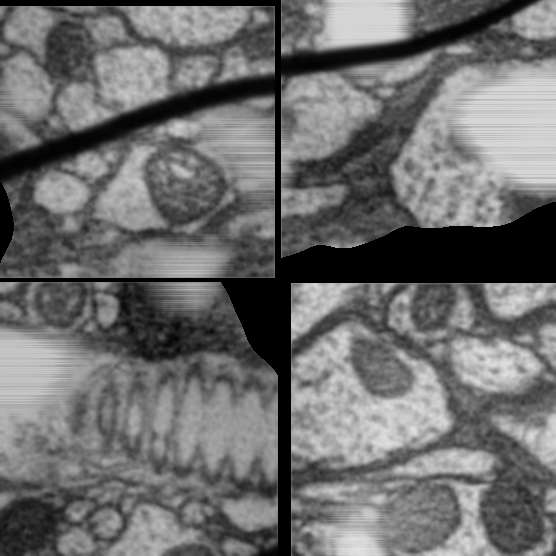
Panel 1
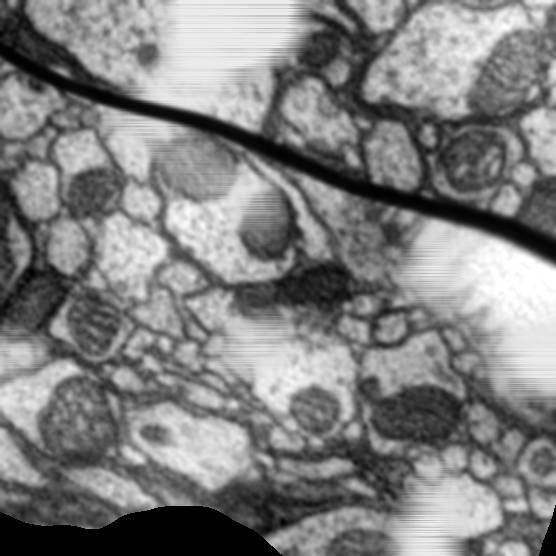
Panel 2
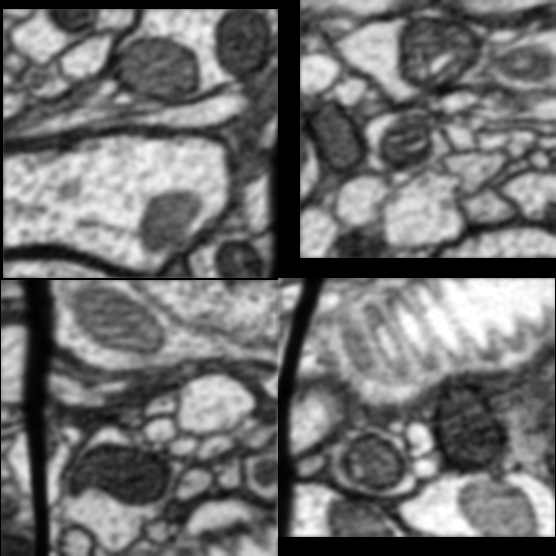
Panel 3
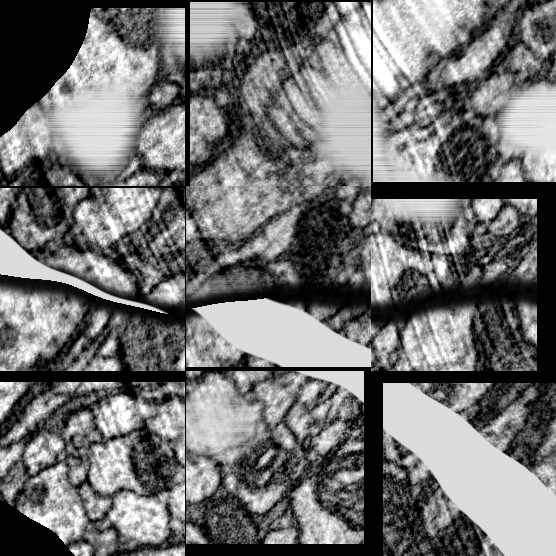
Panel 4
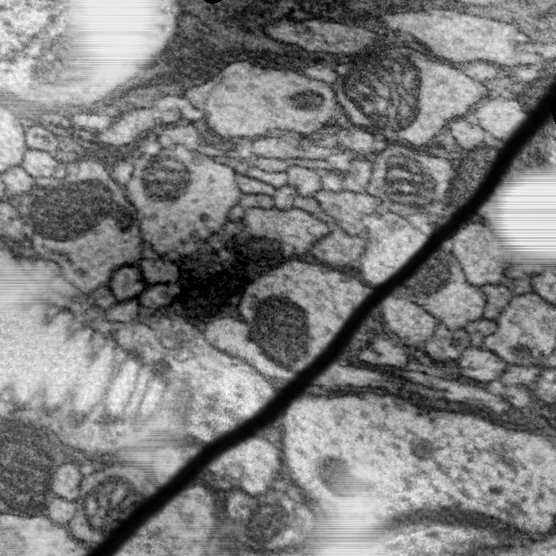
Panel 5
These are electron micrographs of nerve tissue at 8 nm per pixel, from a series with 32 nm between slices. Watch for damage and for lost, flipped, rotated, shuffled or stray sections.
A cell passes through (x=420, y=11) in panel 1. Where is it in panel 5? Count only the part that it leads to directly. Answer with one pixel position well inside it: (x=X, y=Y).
(x=88, y=228)

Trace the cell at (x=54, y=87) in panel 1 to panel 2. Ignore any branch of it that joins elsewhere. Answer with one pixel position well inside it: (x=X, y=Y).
(x=35, y=186)

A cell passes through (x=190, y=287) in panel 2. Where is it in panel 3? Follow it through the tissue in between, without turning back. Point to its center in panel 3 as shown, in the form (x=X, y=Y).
(x=486, y=208)

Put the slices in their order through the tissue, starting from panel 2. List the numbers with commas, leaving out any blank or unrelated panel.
2, 5, 4, 3, 1

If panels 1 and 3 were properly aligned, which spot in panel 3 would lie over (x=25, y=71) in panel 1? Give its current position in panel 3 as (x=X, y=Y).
(x=316, y=246)

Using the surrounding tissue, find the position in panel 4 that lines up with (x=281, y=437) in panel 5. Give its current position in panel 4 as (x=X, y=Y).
(x=105, y=259)

